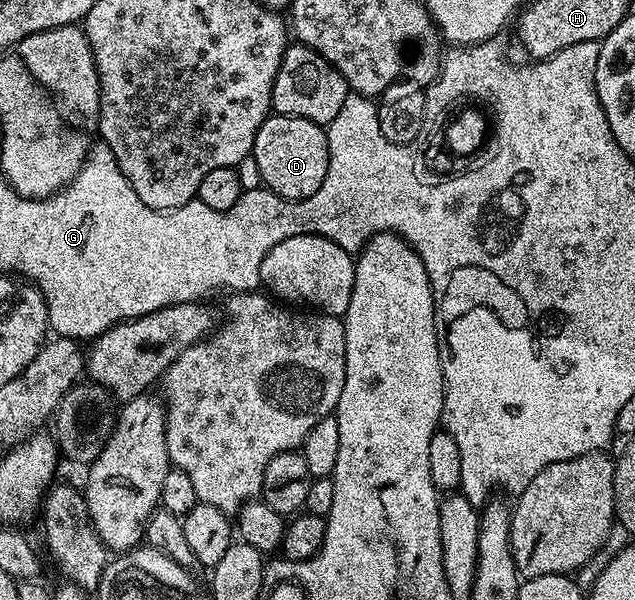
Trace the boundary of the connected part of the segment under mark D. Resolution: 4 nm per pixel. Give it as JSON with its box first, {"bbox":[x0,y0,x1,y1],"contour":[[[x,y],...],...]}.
{"bbox":[252,114,328,199],"contour":[[[269,114],[254,137],[252,158],[258,163],[262,184],[280,199],[309,199],[322,181],[328,168],[328,133],[321,124],[302,117]]]}

